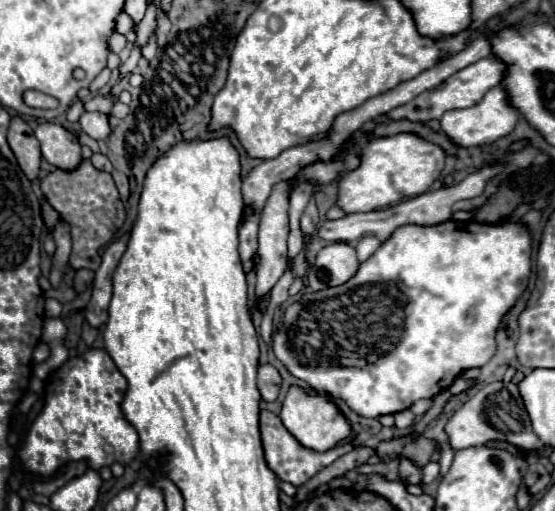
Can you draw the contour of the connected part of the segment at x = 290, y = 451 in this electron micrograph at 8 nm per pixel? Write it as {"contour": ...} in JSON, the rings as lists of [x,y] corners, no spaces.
{"contour":[[[261,411],[261,439],[263,439],[263,451],[265,451],[265,461],[267,465],[275,471],[275,475],[281,481],[287,481],[295,487],[301,487],[303,483],[307,483],[307,479],[311,479],[313,475],[317,475],[323,467],[329,467],[335,459],[339,459],[339,455],[345,455],[354,447],[347,442],[341,447],[335,447],[331,451],[319,453],[319,451],[311,451],[307,447],[303,447],[281,423],[281,419],[271,413],[271,411]]]}

